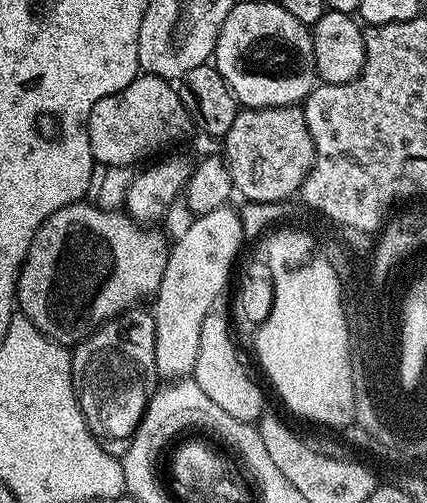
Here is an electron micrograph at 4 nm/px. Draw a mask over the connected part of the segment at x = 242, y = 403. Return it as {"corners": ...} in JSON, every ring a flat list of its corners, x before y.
{"corners":[[213,310,202,322,202,338,198,338,198,362,194,378,203,392,214,401,226,414,238,418,244,424,259,421,265,415,264,392,248,377,236,348,232,345,232,336,228,333,228,320,220,313]]}

